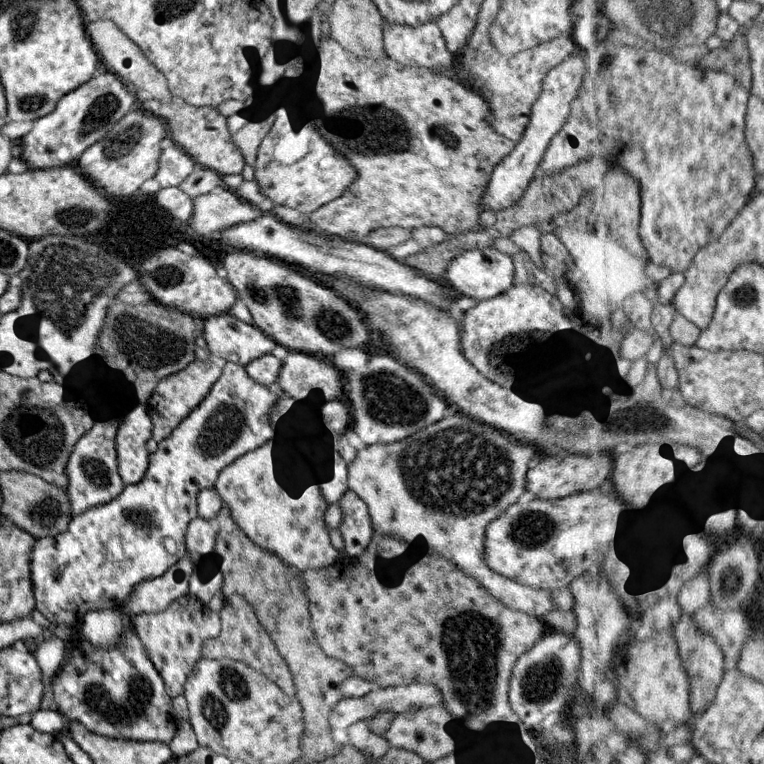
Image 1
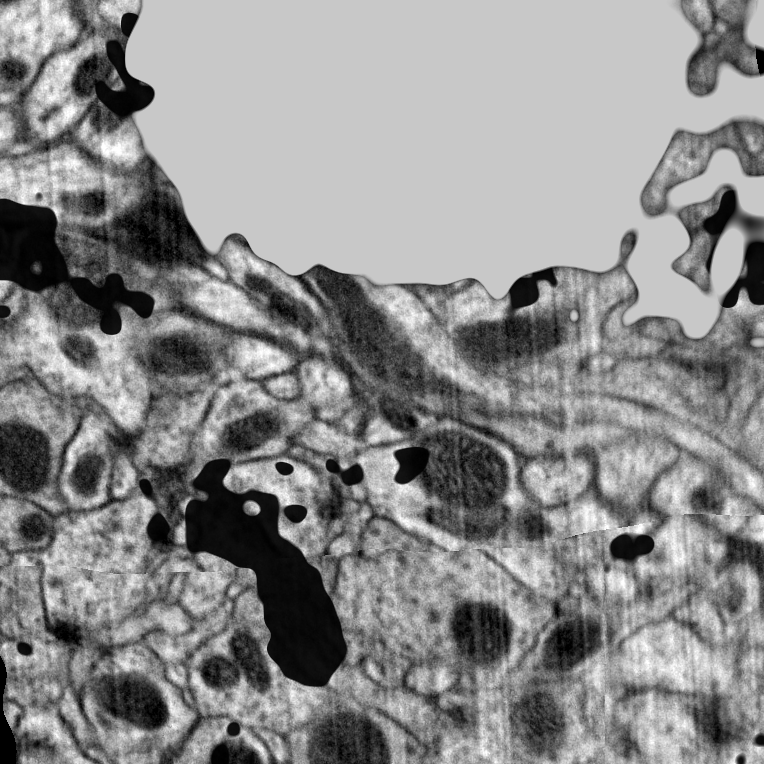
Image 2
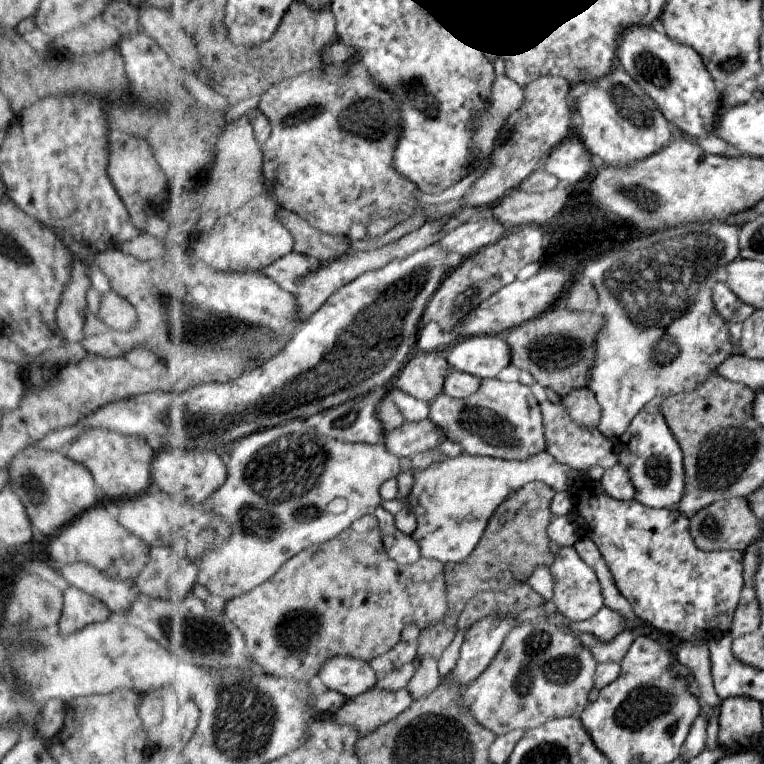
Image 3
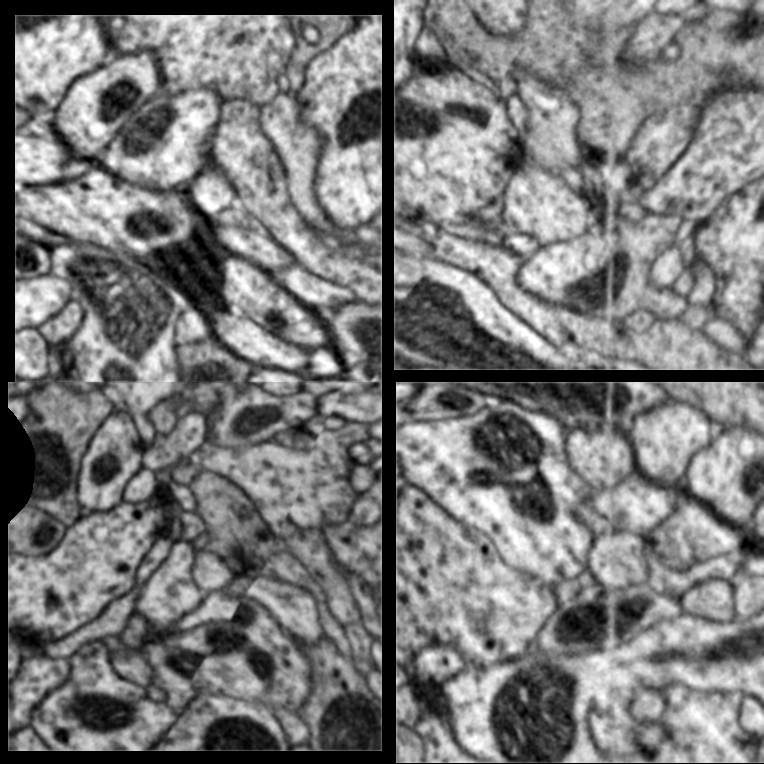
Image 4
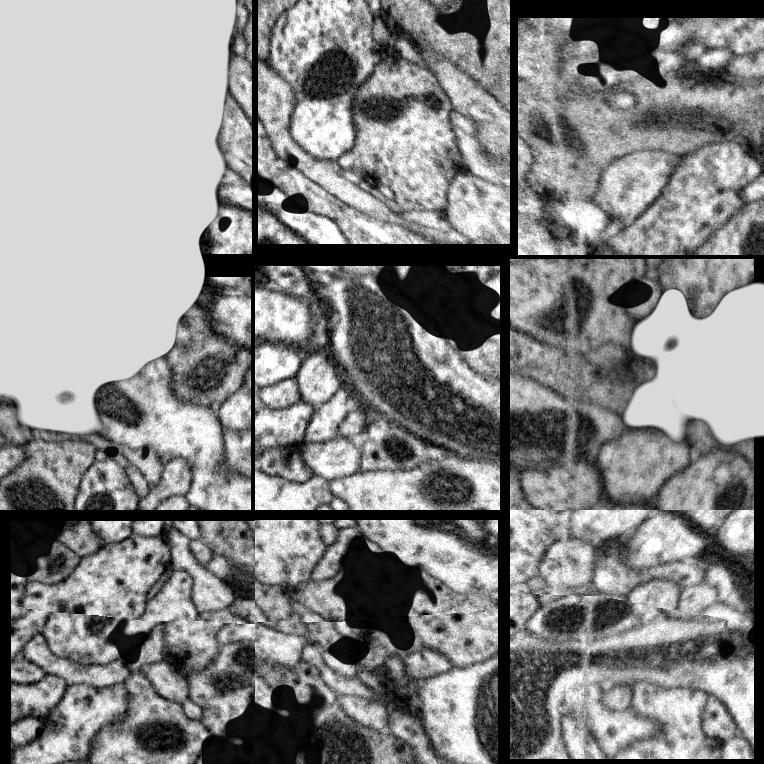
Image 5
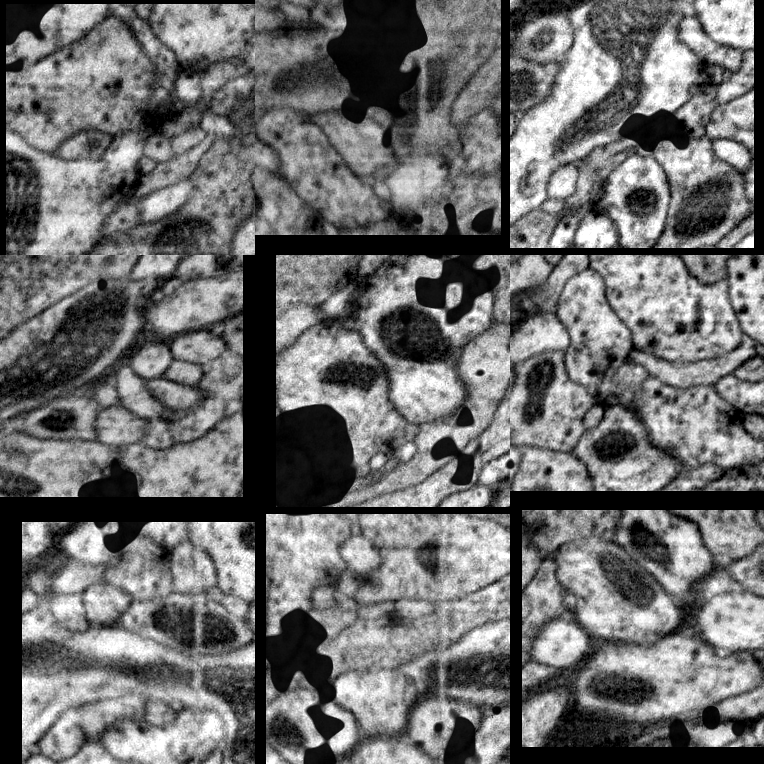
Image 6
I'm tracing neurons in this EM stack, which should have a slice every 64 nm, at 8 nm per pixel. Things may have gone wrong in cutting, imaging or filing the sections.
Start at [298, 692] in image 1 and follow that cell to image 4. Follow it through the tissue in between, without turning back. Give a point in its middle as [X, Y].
[238, 536]

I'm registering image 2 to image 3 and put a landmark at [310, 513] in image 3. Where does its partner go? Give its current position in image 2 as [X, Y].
[436, 514]

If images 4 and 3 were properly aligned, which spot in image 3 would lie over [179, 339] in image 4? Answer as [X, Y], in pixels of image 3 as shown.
[589, 311]

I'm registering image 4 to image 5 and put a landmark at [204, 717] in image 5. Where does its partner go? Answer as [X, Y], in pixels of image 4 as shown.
[170, 699]

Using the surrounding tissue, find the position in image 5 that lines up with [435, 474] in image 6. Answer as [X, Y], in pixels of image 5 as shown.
[335, 198]

